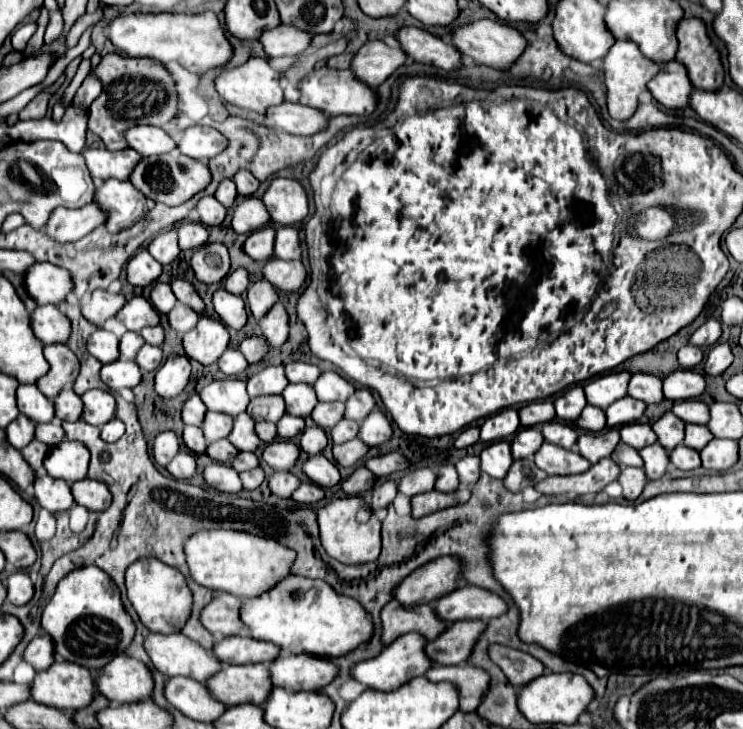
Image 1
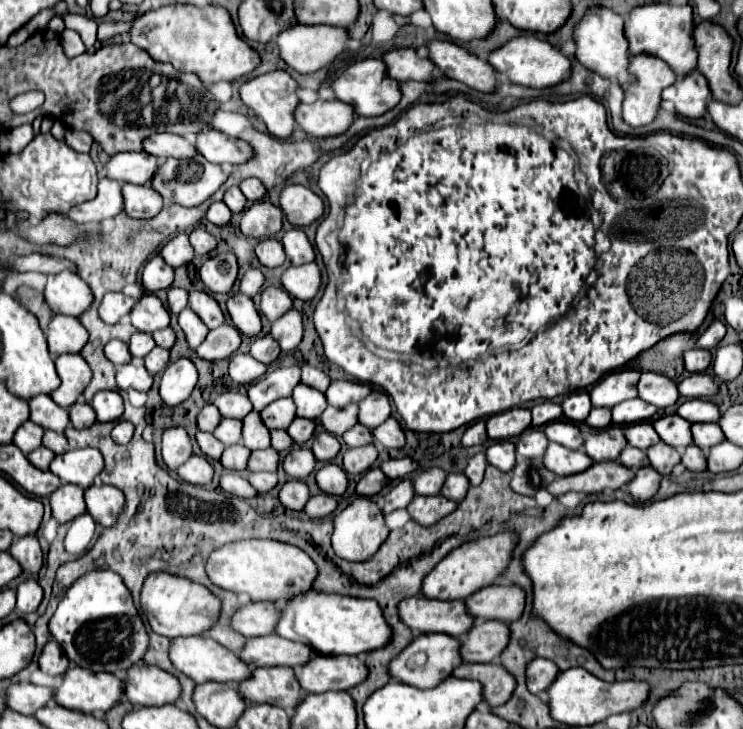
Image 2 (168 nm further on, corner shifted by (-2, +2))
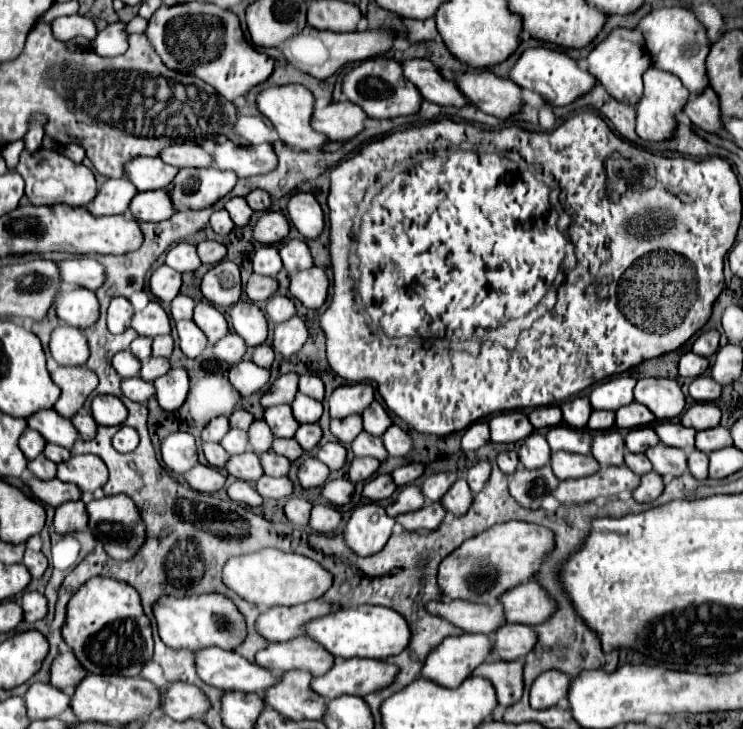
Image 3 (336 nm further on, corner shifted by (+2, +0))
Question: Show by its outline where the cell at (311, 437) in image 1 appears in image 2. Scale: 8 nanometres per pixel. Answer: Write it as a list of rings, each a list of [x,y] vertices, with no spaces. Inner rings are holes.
[[[322,432],[322,434],[318,434],[318,436],[314,438],[312,452],[314,452],[314,456],[316,456],[320,462],[328,464],[328,462],[332,462],[332,460],[338,456],[338,452],[340,452],[340,442],[338,442],[336,436],[332,436],[332,434],[328,434],[328,432]]]

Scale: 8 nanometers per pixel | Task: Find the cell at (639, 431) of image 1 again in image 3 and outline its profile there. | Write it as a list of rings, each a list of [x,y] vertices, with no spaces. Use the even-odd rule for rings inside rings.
[[[650,426],[636,428],[636,430],[630,430],[626,434],[626,448],[630,452],[646,452],[650,446],[656,446],[658,442],[660,440],[658,440],[656,432]]]

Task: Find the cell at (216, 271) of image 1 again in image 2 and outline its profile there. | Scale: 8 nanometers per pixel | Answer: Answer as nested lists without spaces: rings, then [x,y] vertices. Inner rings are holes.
[[[222,252],[206,260],[200,268],[200,278],[212,294],[228,294],[238,278],[238,264],[232,252]]]

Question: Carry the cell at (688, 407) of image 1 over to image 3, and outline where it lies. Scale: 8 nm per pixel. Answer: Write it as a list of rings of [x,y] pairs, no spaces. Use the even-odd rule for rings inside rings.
[[[696,402],[682,414],[680,422],[694,430],[714,428],[720,422],[720,408],[714,404],[708,404],[708,402]]]

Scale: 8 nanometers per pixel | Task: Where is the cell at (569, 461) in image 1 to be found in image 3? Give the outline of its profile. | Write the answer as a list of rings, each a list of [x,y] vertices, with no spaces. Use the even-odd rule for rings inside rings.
[[[552,452],[550,466],[558,480],[568,480],[568,478],[582,478],[594,474],[600,464],[592,456],[580,456],[572,452]]]

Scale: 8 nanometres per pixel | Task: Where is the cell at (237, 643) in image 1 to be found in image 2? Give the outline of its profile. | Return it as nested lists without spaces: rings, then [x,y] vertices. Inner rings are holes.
[[[270,634],[270,636],[250,638],[246,642],[240,658],[250,668],[260,668],[260,666],[300,668],[310,662],[312,654],[314,652],[304,644],[296,644],[292,640],[284,640],[278,634]]]

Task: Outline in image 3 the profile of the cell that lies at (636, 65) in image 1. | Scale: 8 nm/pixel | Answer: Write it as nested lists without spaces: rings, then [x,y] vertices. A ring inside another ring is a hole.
[[[650,66],[644,72],[644,94],[634,106],[636,108],[636,134],[642,140],[652,140],[652,142],[666,140],[668,136],[672,136],[676,128],[676,114],[684,108],[688,98],[690,98],[690,92],[682,86],[678,76]]]

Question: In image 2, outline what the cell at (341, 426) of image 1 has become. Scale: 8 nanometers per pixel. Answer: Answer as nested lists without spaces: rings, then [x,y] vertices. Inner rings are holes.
[[[356,424],[352,430],[348,430],[348,434],[342,436],[344,442],[350,446],[350,448],[358,448],[358,446],[366,446],[366,444],[372,444],[374,442],[374,436],[372,432],[362,426],[362,424]]]

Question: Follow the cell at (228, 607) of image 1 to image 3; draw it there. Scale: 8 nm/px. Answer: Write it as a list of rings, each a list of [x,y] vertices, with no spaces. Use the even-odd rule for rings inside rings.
[[[312,600],[298,606],[276,606],[256,618],[256,632],[268,642],[290,640],[300,636],[300,626],[306,620],[324,616],[326,612],[332,612],[332,606],[322,600]]]

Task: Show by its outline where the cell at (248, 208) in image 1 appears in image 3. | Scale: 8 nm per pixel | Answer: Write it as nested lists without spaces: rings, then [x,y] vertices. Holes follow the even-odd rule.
[[[270,210],[262,212],[256,224],[252,226],[254,240],[262,244],[278,244],[280,240],[288,236],[288,230],[290,230],[290,224],[286,216],[280,212],[270,212]]]

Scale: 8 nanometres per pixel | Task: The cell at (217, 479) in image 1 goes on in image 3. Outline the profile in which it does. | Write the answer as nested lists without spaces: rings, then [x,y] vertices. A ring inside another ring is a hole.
[[[234,480],[228,486],[228,496],[234,502],[242,502],[242,504],[248,504],[248,506],[260,506],[262,504],[262,496],[252,488],[252,484],[248,484],[244,480]]]

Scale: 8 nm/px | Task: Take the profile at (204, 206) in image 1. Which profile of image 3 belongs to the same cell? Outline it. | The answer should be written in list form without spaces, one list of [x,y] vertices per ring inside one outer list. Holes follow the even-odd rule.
[[[216,210],[216,212],[212,212],[212,216],[210,216],[210,226],[212,226],[212,230],[214,230],[216,234],[226,236],[226,234],[234,228],[234,222],[230,220],[230,216],[228,216],[226,210]]]

